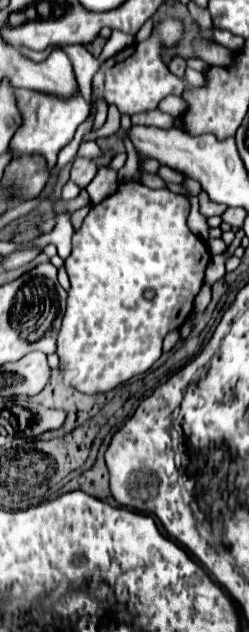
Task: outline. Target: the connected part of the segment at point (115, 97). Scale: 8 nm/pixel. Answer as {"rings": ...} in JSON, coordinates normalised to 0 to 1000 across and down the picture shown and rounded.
{"rings":[[[675,28],[643,41],[627,41],[627,47],[594,63],[530,70],[490,82],[458,85],[450,92],[418,95],[369,127],[378,155],[418,152],[434,165],[466,165],[482,177],[530,184],[554,177],[618,174],[635,161],[683,149],[723,152],[739,146],[739,127],[699,120],[675,111],[675,104],[651,101],[651,76],[683,76],[723,57],[731,57],[731,32]]]}

